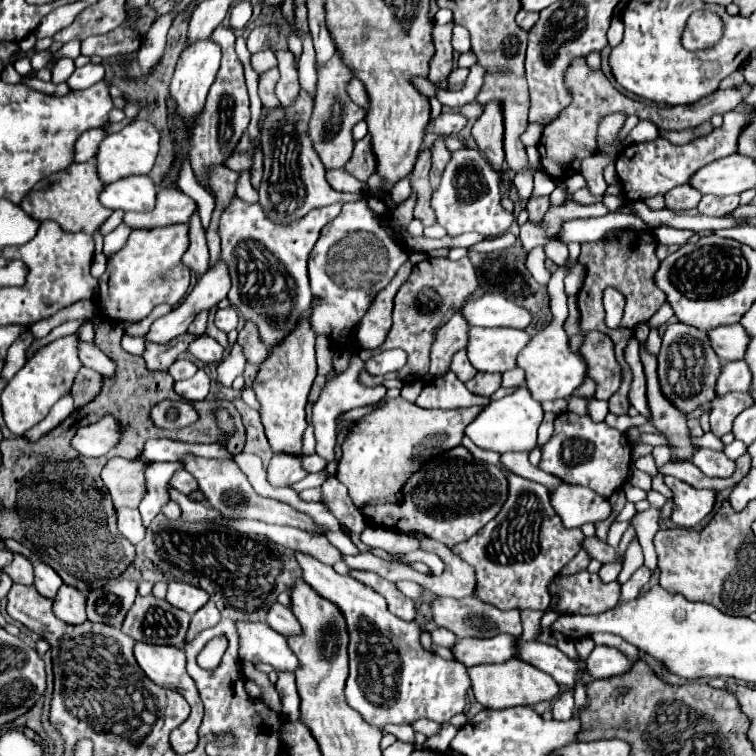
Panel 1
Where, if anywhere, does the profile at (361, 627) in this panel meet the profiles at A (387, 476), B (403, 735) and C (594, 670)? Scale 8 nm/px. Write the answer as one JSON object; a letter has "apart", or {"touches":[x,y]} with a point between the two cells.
{"A":"apart","B":{"touches":[396,724]},"C":"apart"}

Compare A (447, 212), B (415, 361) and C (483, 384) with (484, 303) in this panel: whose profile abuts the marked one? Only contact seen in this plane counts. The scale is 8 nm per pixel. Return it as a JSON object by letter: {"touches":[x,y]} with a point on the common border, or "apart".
{"A":"apart","B":{"touches":[467,300]},"C":"apart"}

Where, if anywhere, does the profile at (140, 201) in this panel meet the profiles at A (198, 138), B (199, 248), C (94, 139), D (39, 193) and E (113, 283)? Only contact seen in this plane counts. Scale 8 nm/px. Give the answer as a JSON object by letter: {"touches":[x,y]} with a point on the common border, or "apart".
{"A":"apart","B":"apart","C":"apart","D":{"touches":[100,201]},"E":"apart"}

